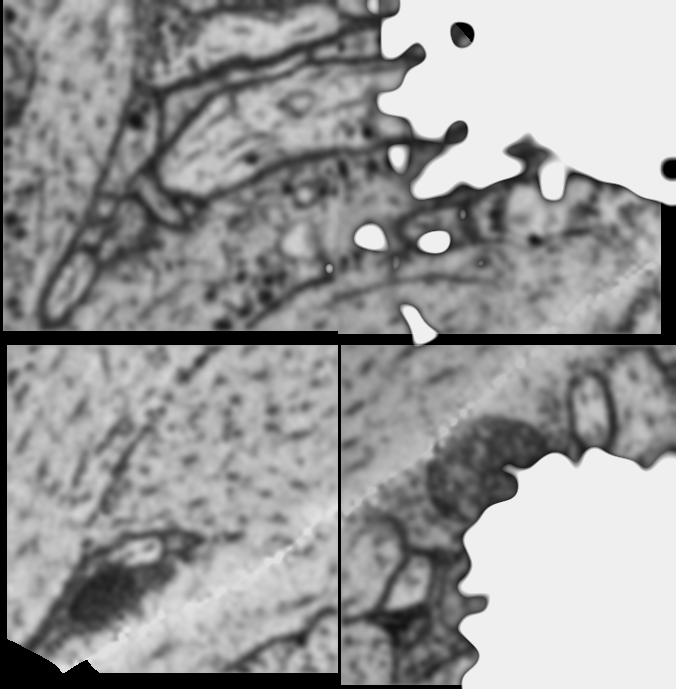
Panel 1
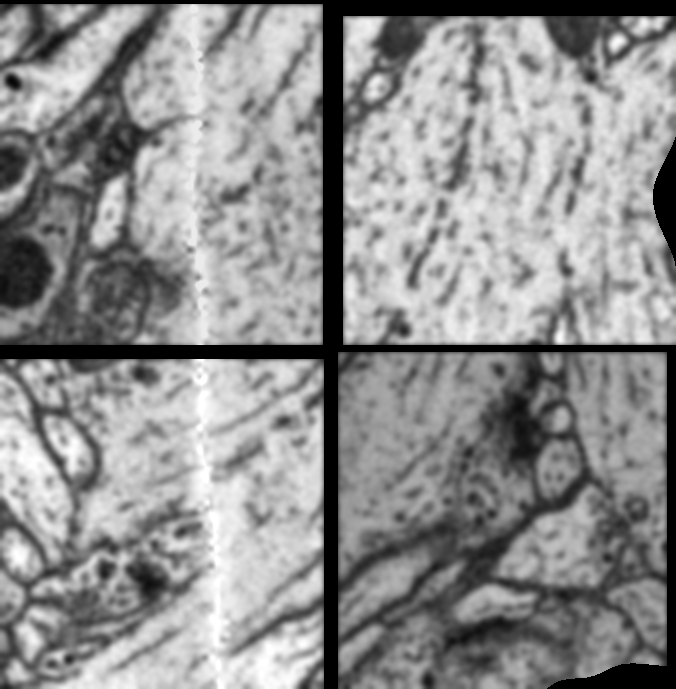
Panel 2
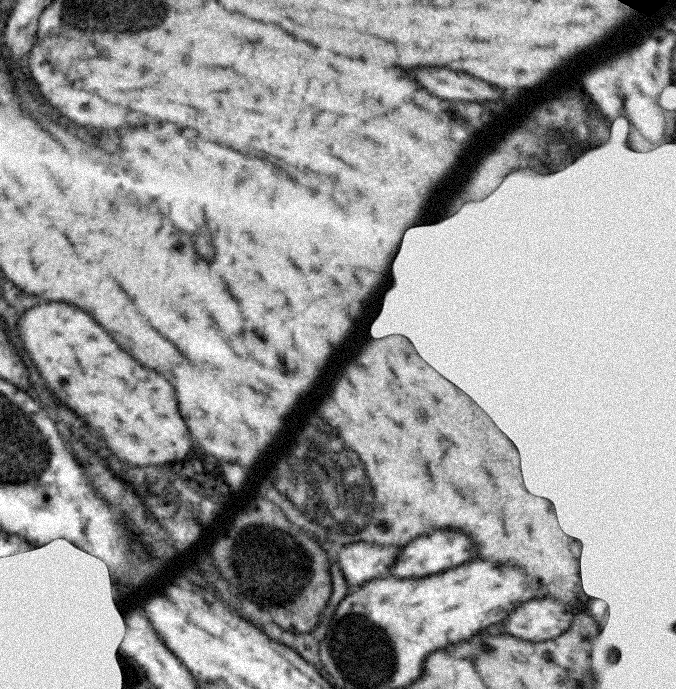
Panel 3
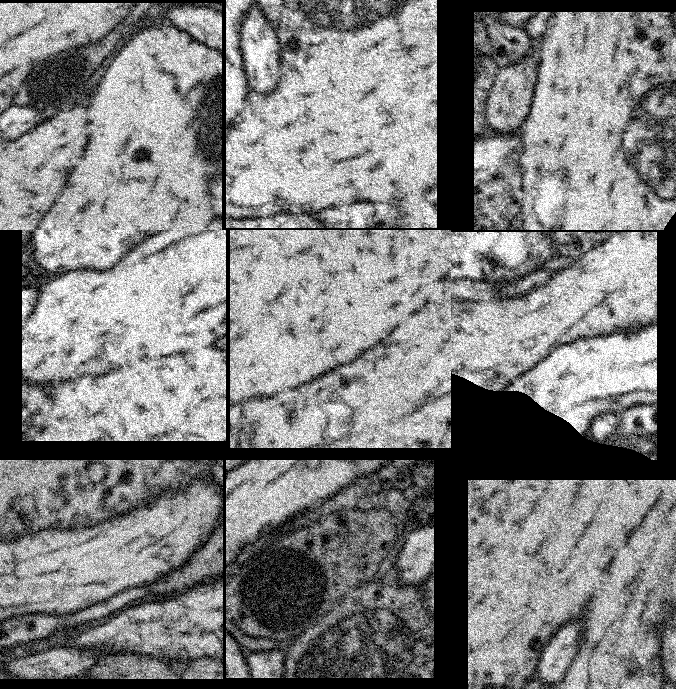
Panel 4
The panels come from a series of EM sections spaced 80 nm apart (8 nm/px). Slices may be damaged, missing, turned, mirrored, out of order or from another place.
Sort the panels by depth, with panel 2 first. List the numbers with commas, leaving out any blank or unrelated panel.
2, 3, 4, 1

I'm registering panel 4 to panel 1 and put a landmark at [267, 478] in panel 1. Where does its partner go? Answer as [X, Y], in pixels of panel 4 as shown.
[151, 407]

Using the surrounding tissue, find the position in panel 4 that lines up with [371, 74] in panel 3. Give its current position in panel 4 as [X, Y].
[575, 597]

